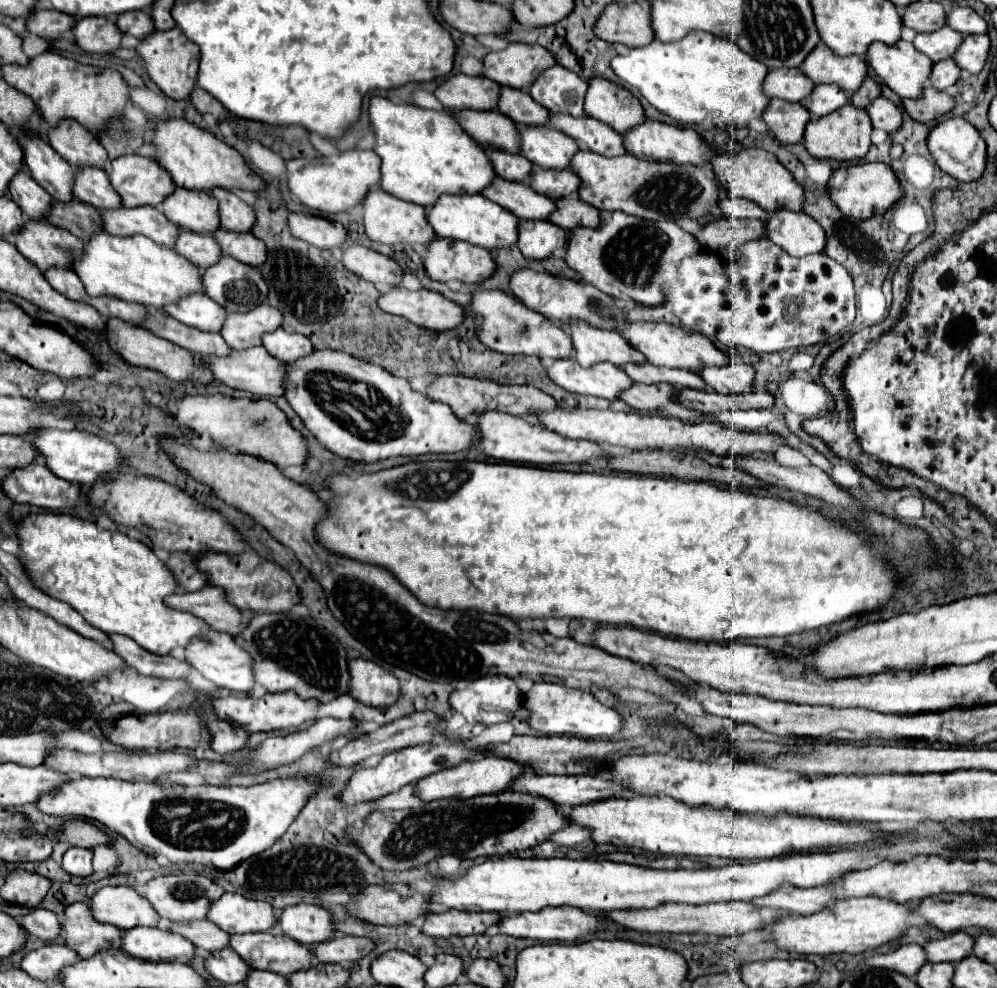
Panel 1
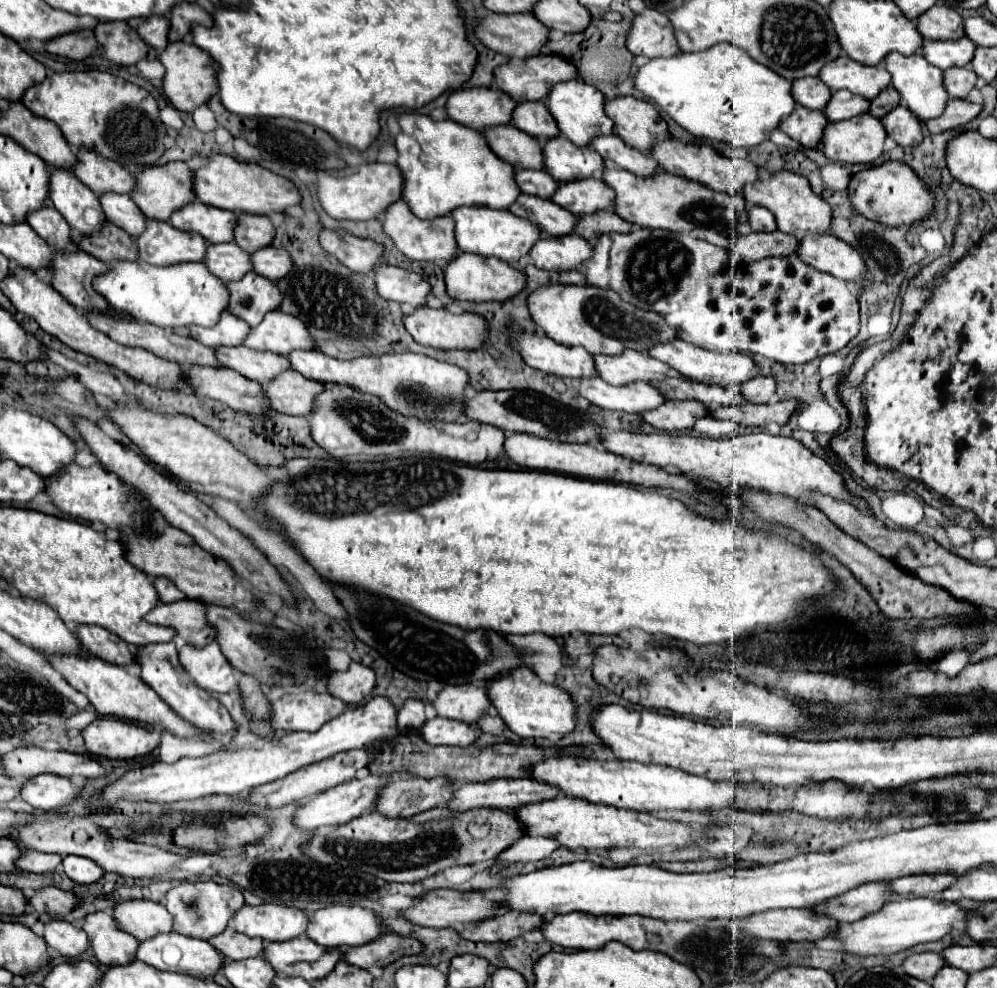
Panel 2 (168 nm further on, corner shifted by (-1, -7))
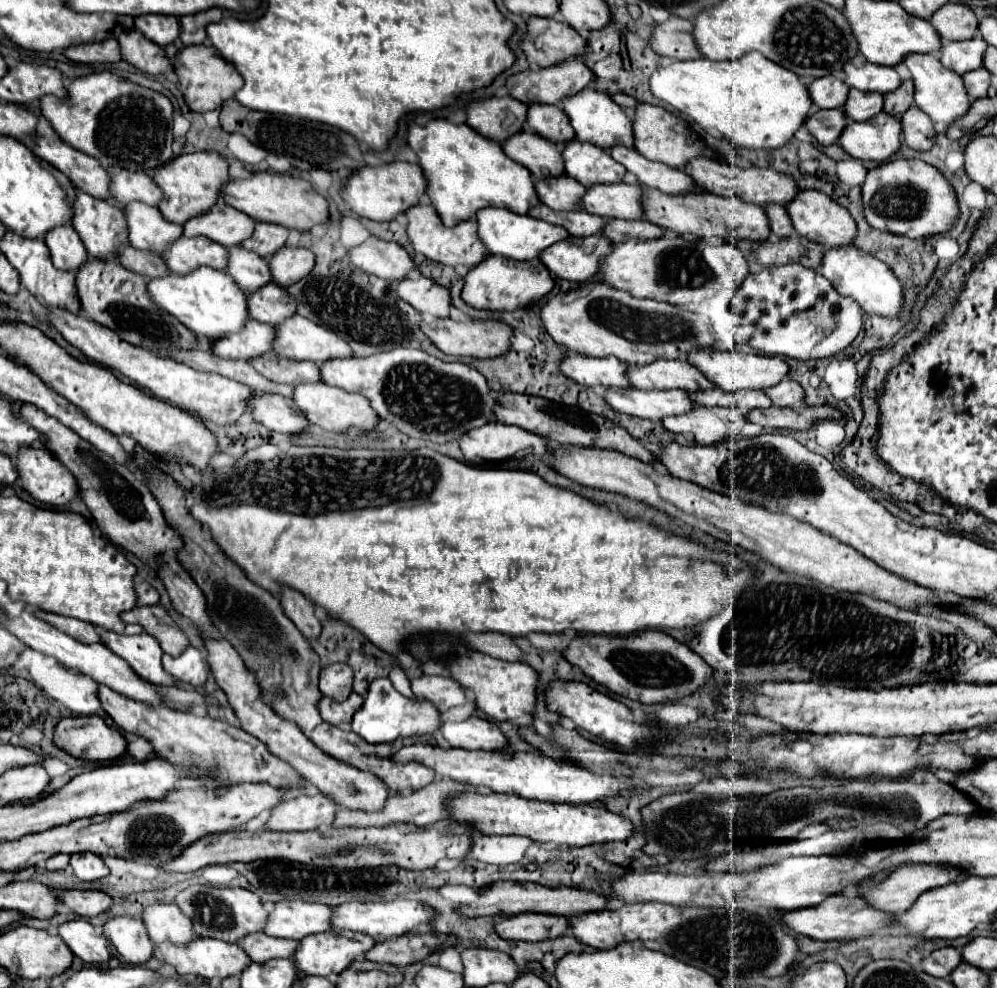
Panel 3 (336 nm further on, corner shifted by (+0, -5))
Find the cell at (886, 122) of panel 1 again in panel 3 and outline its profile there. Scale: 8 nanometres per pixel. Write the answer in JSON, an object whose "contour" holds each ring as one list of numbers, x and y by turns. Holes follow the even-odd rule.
{"contour":[[912,105,902,117,902,129,904,129,904,141,908,147,916,151,928,151,932,149,936,141,936,129,934,123,926,113,922,113,916,105]]}

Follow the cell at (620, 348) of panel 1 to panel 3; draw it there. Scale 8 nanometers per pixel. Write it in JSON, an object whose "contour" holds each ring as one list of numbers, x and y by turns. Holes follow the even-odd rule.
{"contour":[[660,359,646,367,630,367,628,377,636,389,706,391,716,387,702,371,682,359]]}

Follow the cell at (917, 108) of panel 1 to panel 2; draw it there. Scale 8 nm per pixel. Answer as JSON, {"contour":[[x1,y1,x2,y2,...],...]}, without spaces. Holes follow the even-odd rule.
{"contour":[[949,99,943,115,925,121,925,127,929,129,929,133,941,133,947,129,955,129,959,125,969,123,973,117,979,115,979,111,981,111,981,105,969,103,965,99]]}

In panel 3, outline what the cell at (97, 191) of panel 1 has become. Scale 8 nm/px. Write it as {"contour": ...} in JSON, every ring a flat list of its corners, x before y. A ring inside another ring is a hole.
{"contour":[[144,203,126,205,126,221,130,229,130,245,142,251,164,253,178,237,182,237,182,225,170,223,158,213,158,207]]}

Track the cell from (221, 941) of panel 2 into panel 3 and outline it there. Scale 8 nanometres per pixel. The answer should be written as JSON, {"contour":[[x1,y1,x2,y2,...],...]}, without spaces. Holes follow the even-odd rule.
{"contour":[[252,933,240,941,240,947,256,963,264,963,264,961,276,959,276,957,290,957,290,953,294,953,294,949,298,949,298,945,300,945,300,941,276,939,266,933]]}

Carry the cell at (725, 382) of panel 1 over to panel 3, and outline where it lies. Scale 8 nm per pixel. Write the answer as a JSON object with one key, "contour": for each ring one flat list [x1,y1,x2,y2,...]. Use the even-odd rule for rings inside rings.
{"contour":[[786,379,770,389,764,391,770,399,772,399,772,405,776,407,800,407,804,405,804,389,792,381,792,379]]}

